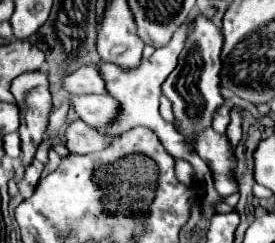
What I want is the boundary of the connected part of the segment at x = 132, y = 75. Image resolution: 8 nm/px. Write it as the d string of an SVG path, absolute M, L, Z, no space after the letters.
M188 24L180 26L176 30L176 34L172 36L170 44L164 46L164 48L158 48L148 60L142 60L142 64L136 68L136 70L122 70L114 64L108 64L108 62L98 62L96 68L100 70L100 76L104 78L104 84L106 84L106 92L118 102L118 116L104 128L104 134L108 136L120 136L122 132L134 128L134 126L148 126L156 132L156 136L160 138L160 142L164 144L164 148L174 156L174 158L182 158L182 160L188 160L198 176L198 180L204 184L204 204L214 204L216 212L228 213L235 209L226 206L226 204L220 204L220 196L218 192L214 190L214 180L210 176L210 170L206 166L206 162L192 150L188 150L186 142L184 142L184 136L180 136L176 130L174 130L174 124L172 122L166 122L160 112L158 112L158 104L160 104L160 96L162 96L162 84L164 84L164 78L168 78L168 74L176 68L176 62L178 62L178 54L180 50L184 48L184 40L186 40L186 32L188 32Z

